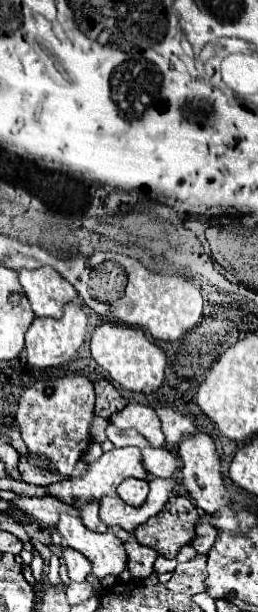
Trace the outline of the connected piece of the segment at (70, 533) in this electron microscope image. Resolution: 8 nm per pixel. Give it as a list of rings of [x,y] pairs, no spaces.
[[[60,513],[56,531],[64,537],[66,545],[80,551],[92,563],[92,575],[104,579],[106,575],[120,575],[126,569],[126,551],[122,541],[112,533],[94,533],[86,529],[80,517]]]

